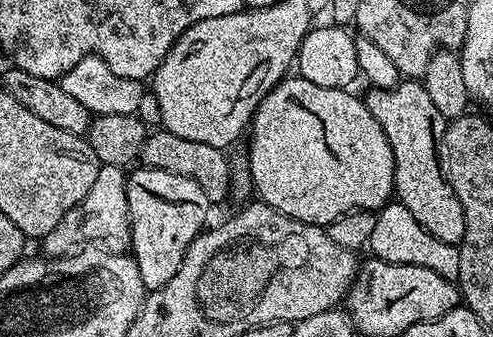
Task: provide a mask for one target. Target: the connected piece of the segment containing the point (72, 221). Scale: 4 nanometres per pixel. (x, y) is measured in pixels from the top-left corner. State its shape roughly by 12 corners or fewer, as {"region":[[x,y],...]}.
{"region":[[101,166],[78,212],[42,239],[63,258],[132,241],[122,166]]}

